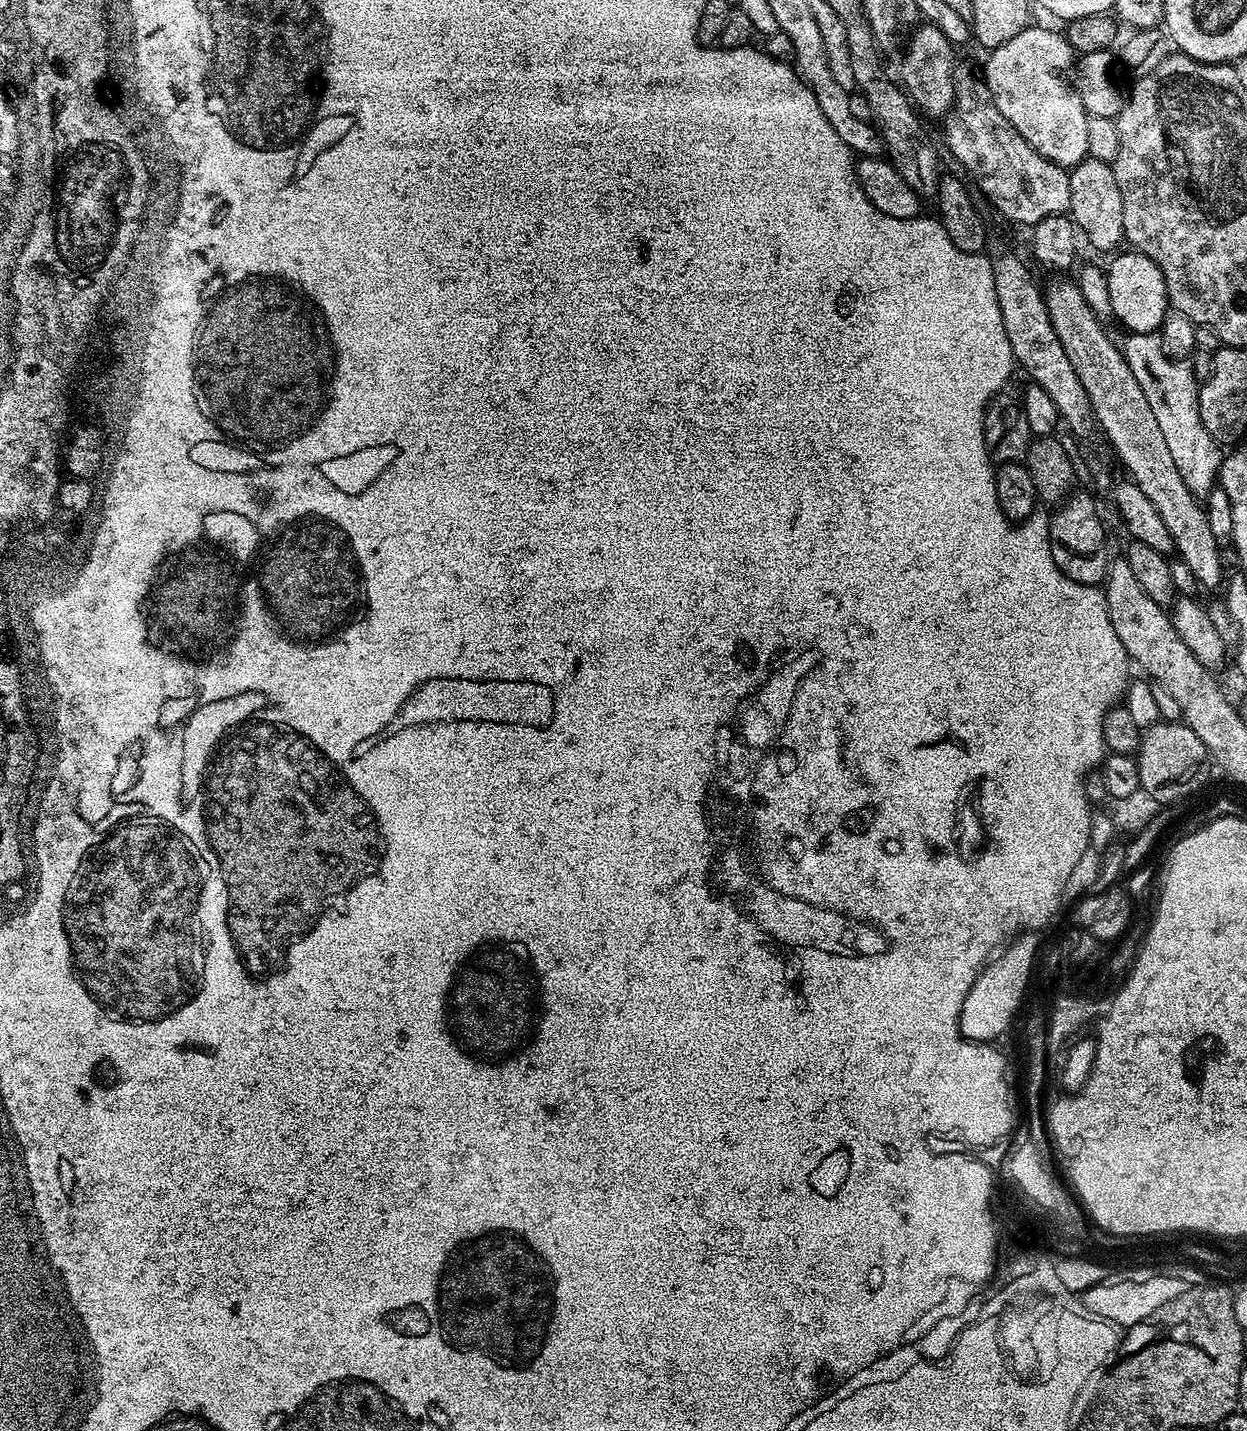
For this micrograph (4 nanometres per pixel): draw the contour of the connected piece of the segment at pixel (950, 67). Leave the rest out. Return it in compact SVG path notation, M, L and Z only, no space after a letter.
M931 22L921 23L907 37L906 43L908 43L908 49L904 52L904 61L900 64L900 76L898 75L903 91L925 117L926 115L947 117L948 111L952 109L956 85L954 77L958 67L957 49L952 41L946 38L946 34L942 34L937 24Z

